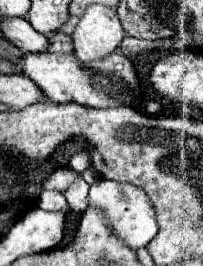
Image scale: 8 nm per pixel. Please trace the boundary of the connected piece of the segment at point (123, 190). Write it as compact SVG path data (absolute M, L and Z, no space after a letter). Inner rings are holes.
M96 181L90 187L90 197L88 205L102 207L104 213L108 215L108 223L114 227L116 237L120 237L130 249L140 249L146 247L148 241L158 233L158 225L154 219L154 209L142 189L136 189L134 185L128 183L116 183L116 181Z

